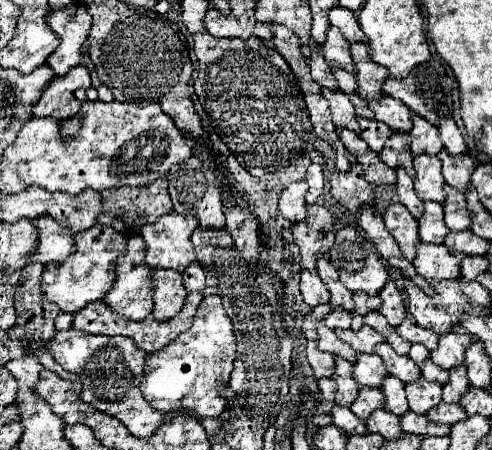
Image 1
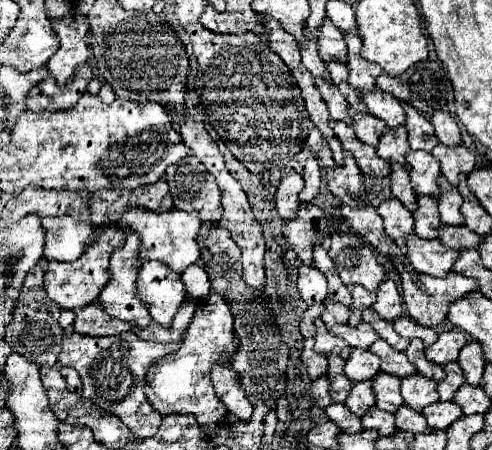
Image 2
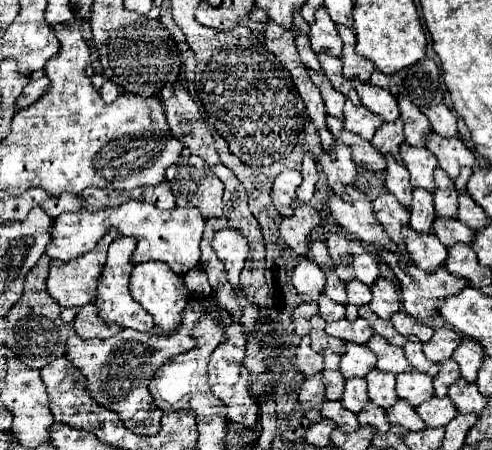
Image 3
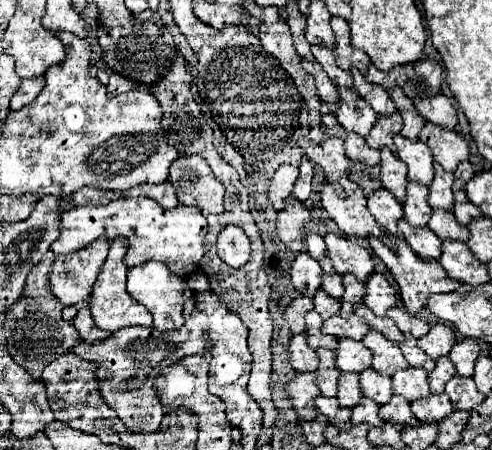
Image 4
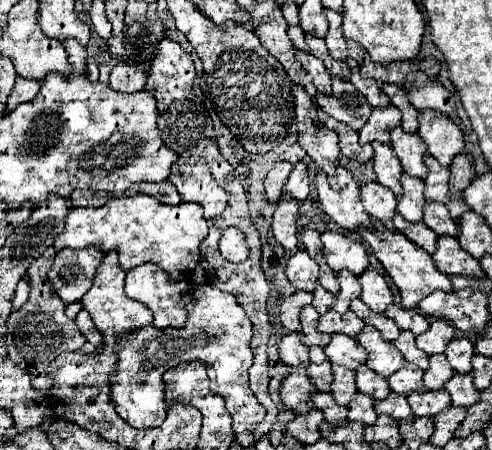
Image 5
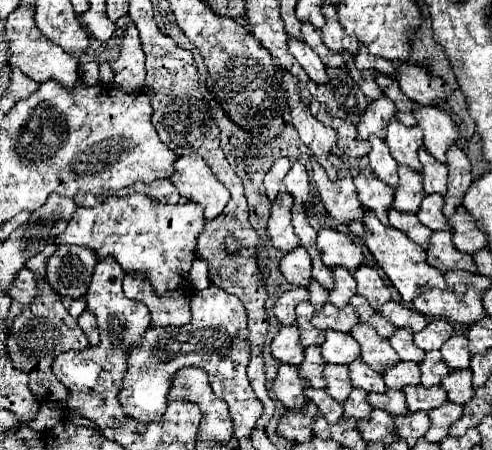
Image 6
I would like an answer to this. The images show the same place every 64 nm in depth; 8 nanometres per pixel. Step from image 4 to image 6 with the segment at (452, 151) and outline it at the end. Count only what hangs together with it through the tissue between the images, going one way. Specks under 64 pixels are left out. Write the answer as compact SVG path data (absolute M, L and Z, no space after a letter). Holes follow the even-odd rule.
M416 104L412 106L412 114L416 118L416 122L422 126L424 130L424 148L440 162L444 162L444 152L450 144L454 144L458 140L458 128L452 122L452 118L434 108L434 106L422 106Z

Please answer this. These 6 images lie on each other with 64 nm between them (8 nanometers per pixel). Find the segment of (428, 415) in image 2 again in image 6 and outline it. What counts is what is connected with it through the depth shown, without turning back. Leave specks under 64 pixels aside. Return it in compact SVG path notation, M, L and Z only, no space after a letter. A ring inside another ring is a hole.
M422 384L404 388L404 396L406 396L406 404L408 404L410 412L416 412L416 410L428 412L428 410L440 406L446 400L446 392L440 386L424 388Z

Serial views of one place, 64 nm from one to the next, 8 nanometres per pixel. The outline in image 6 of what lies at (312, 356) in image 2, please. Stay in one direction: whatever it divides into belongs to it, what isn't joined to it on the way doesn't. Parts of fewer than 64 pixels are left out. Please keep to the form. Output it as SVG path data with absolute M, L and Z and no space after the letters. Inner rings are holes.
M282 326L278 330L278 334L272 340L272 356L278 362L286 362L286 364L300 364L300 360L304 358L304 346L298 340L298 328L292 326Z

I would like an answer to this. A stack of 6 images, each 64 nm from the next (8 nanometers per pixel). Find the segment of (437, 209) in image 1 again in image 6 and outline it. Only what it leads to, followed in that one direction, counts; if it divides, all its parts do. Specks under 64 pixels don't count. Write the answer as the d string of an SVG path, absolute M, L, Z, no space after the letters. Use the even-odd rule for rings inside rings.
M398 164L398 176L400 176L400 182L394 188L392 206L402 212L416 214L420 208L420 202L424 198L422 176L420 176L420 172L412 172L410 168L404 168L404 164Z

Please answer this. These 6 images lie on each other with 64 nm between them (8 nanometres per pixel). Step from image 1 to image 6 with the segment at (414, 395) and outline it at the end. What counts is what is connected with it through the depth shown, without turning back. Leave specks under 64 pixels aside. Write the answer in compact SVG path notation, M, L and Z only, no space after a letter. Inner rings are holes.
M400 360L392 368L388 368L388 372L384 372L382 378L388 388L402 390L408 384L420 384L420 370L418 370L418 364Z

